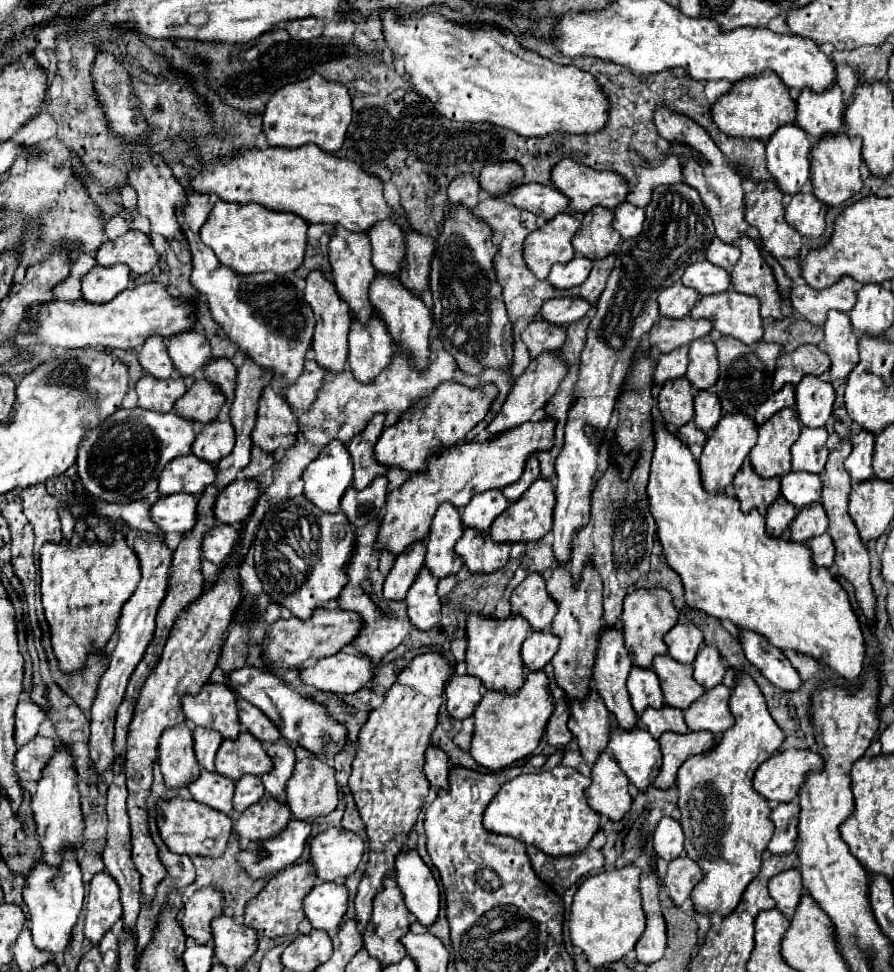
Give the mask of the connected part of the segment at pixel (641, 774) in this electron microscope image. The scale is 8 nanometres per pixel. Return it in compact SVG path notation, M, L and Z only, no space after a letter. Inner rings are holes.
M613 724L607 748L639 790L645 790L655 780L661 766L661 750L659 742L645 728L637 724L625 730Z

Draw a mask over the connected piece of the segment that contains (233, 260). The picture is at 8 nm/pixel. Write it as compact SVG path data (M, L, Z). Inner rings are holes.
M217 200L201 226L201 242L209 246L217 260L237 274L273 272L287 274L303 264L307 250L307 228L309 224L289 212L271 212L259 204L239 204Z

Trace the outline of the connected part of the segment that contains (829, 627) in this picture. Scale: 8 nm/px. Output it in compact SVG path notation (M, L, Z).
M655 428L655 452L647 494L651 502L651 514L655 516L659 528L659 542L663 546L663 554L669 566L683 580L687 604L691 608L703 610L713 618L729 620L737 628L741 628L741 644L747 660L755 664L771 684L785 692L795 692L801 688L803 680L799 672L781 652L793 650L797 654L815 658L817 662L829 666L833 672L849 680L851 686L857 686L865 660L865 638L859 620L849 604L849 596L843 586L833 578L829 568L813 564L807 546L767 536L765 518L757 510L743 514L735 498L727 494L705 492L699 476L699 466L693 460L687 444L683 444L667 430L659 428Z

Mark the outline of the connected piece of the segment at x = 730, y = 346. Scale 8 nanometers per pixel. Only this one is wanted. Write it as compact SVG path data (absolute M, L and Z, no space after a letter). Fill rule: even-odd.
M721 336L715 342L715 346L717 346L717 354L719 354L719 380L713 386L713 392L721 400L721 408L723 408L725 414L755 416L755 422L763 424L775 412L779 412L781 408L795 406L795 388L791 384L785 384L785 388L781 388L775 394L773 394L773 388L771 388L775 360L781 356L781 346L779 344L761 342L761 344L747 346L747 344L739 342L737 338ZM755 410L757 410L757 414L755 414Z

